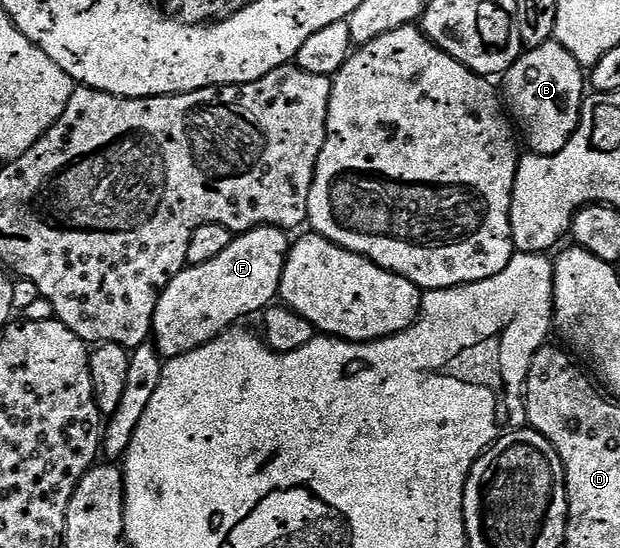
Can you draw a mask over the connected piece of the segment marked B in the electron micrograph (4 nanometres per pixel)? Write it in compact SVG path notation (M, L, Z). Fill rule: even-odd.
M555 40L527 49L502 77L502 96L533 155L553 156L566 146L580 124L586 76L572 54ZM521 128L521 129L520 129ZM523 132L524 136L523 136Z

